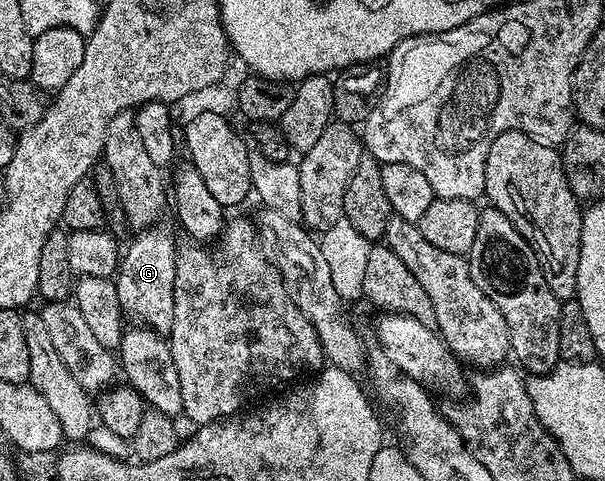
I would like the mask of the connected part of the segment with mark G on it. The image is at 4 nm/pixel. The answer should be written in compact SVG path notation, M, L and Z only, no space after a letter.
M155 224L145 230L135 233L130 247L123 249L120 261L113 279L116 288L116 296L120 300L120 308L131 323L139 327L154 330L163 336L169 335L172 328L172 308L174 307L174 285L176 284L176 260L178 259L179 247L174 246L174 238L166 230L161 230L161 225Z

